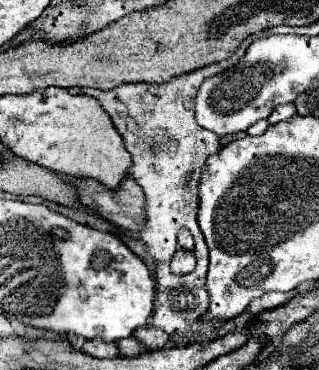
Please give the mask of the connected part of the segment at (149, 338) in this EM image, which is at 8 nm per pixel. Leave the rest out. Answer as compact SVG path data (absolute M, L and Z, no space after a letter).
M141 326L133 332L133 336L143 344L147 346L149 350L157 350L157 348L163 348L165 342L169 340L169 336L165 334L165 330L157 328L157 326Z

